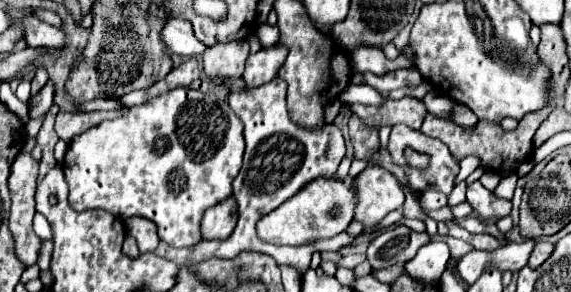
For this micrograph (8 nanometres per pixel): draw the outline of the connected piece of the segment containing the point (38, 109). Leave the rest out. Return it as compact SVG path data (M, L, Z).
M48 81L46 87L38 95L30 97L30 103L28 103L30 119L42 119L52 105L52 97L54 97L54 85L52 85L52 81Z

